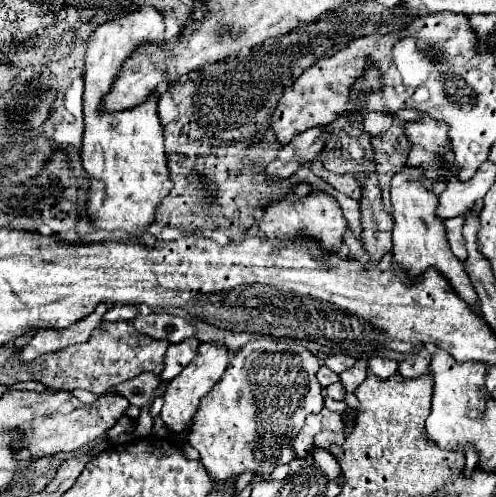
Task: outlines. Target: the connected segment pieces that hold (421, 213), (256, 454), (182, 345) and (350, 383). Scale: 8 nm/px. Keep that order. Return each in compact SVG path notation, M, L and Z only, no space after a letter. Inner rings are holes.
M405 166L401 172L397 172L391 180L391 202L393 202L393 258L395 264L407 272L409 278L421 276L427 268L439 270L443 276L447 276L447 282L453 286L457 296L463 296L463 300L479 312L479 298L475 288L469 282L469 276L459 260L451 256L451 250L447 248L447 238L443 236L443 220L435 216L437 208L437 196L431 192L431 182L423 176L421 168L409 168Z
M291 342L287 344L287 348L277 352L271 352L269 346L253 350L249 354L247 352L241 354L239 350L231 358L227 370L223 372L215 388L211 388L207 396L203 396L187 436L187 442L195 450L199 450L201 462L207 468L207 472L215 480L227 480L247 470L251 470L253 474L271 474L277 466L289 464L293 458L297 458L293 452L293 440L299 434L299 428L303 428L305 416L315 414L323 408L321 386L315 378L317 370L319 370L317 356L309 352L303 344ZM265 354L267 358L271 358L269 354L273 354L273 362L263 362Z
M187 338L187 340L183 340L179 344L171 344L167 348L167 354L165 354L165 370L161 374L163 382L171 382L195 358L197 346L199 346L199 340L197 338Z
M359 358L357 364L345 372L339 374L341 382L345 384L345 390L347 392L355 392L355 388L367 378L367 360L365 358Z

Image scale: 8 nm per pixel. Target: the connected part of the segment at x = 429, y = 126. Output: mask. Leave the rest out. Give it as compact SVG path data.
M423 116L415 122L407 122L403 126L403 134L411 144L419 144L429 152L443 154L443 156L453 156L451 150L451 140L447 136L447 124L441 120L435 120L431 116Z

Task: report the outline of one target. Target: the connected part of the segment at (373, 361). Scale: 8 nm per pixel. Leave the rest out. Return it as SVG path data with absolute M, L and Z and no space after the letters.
M373 354L369 358L369 370L379 378L387 378L387 376L393 376L397 372L397 362L391 358L383 358L379 354Z

